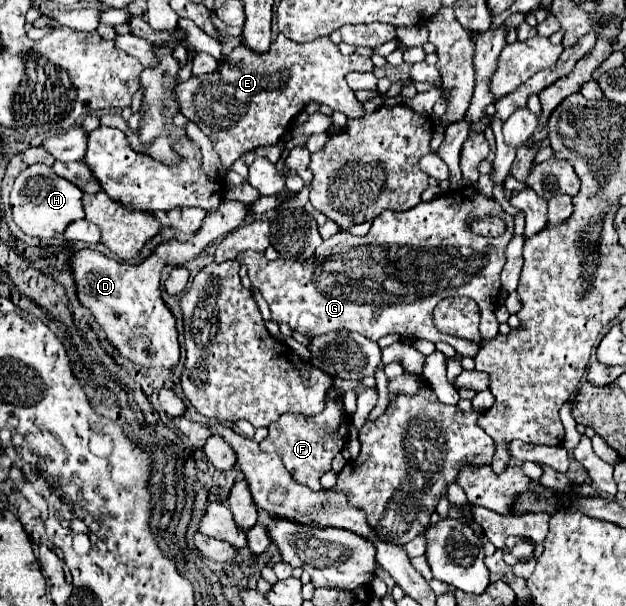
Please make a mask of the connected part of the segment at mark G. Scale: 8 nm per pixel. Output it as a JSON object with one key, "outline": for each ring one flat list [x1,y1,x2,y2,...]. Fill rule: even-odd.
{"outline":[[464,186,454,192,440,194,430,202,420,202,408,212,384,212,372,222,372,228,366,236,352,236,350,232,338,232,332,238,324,240,316,250,316,256,308,264,288,262,284,258,266,260,264,254,254,250,244,252,244,264,248,266,250,282,260,288,264,300,270,306,274,322,286,322,292,330,312,338,332,330,360,332,372,342,378,342,386,334,412,336,430,342,446,342,458,354,474,358,478,352,476,342,456,340,452,336,440,334,432,322,434,306,446,296,468,296,476,300,482,314,480,334,490,340,498,334,498,320,494,316,496,300,500,292,500,272,506,262,506,246,514,234,514,218,502,210,490,196,478,192,476,188],[470,216,500,216,506,222,506,232,498,238,480,238,470,236,470,248,466,248,466,218]]}

